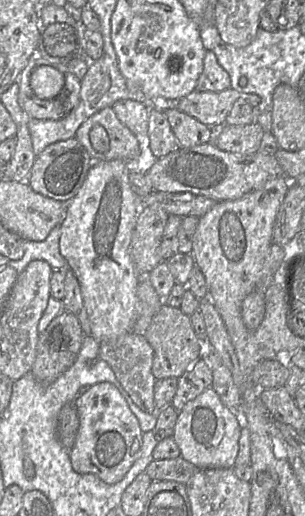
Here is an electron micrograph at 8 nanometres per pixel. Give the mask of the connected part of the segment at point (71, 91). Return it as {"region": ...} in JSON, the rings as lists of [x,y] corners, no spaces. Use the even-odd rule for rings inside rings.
{"region":[[[37,54],[29,59],[17,83],[19,86],[18,103],[31,119],[58,120],[67,116],[79,103],[81,80],[68,70],[66,64],[49,62]],[[41,65],[52,65],[65,76],[62,92],[50,100],[39,99],[31,89],[31,75]]]}

